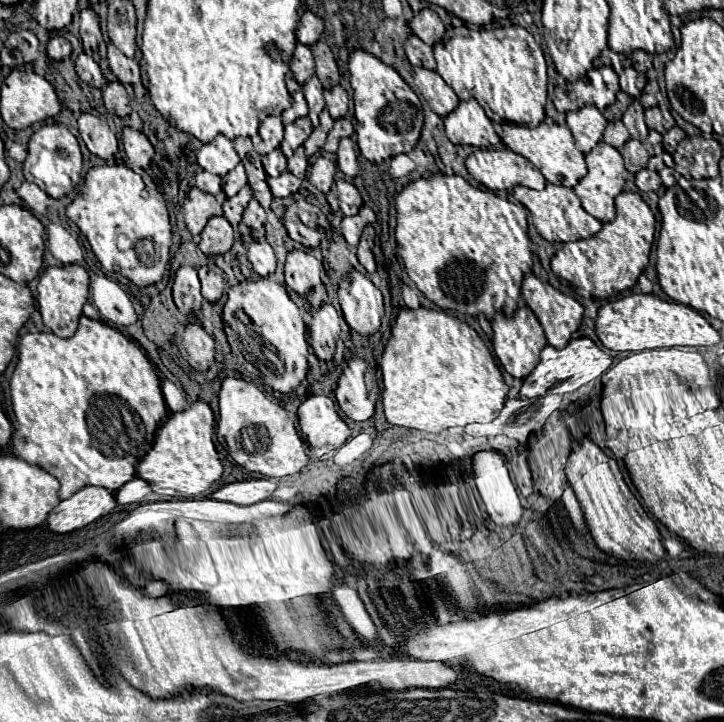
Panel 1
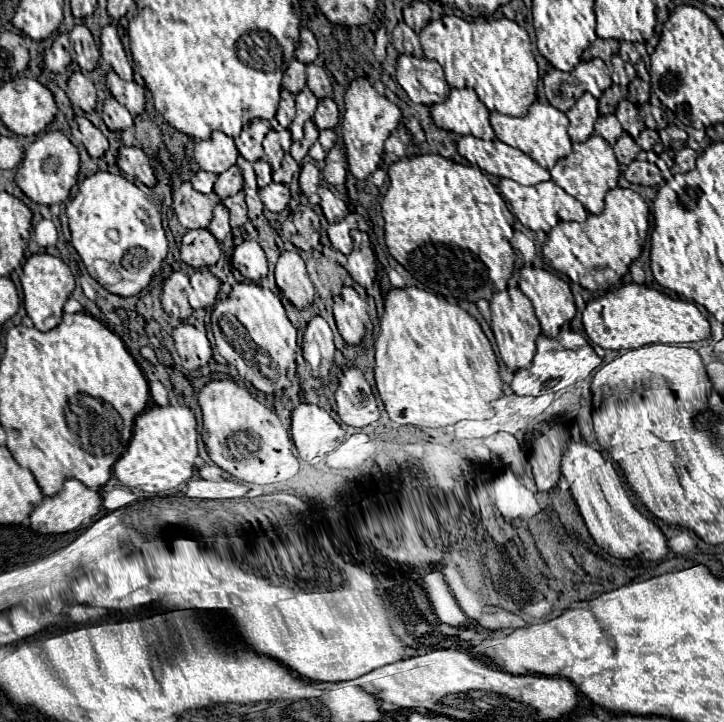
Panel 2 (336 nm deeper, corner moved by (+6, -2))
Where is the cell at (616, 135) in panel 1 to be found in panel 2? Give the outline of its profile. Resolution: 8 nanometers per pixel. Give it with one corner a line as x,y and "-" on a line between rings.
605,114
605,116
597,118
597,122
595,122
595,134
603,136
613,146
615,140
623,134
623,128
621,128
619,120
615,118
615,114

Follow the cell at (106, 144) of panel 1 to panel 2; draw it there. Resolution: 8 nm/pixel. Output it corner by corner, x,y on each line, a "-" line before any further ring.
73,116
69,120
71,126
71,134
87,148
91,158
103,158
103,154
109,148
107,138
101,134
101,130
97,130
87,118
83,116

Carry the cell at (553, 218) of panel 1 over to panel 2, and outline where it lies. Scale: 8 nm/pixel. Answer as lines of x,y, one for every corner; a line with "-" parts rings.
501,178
499,182
499,192
505,198
505,202
511,206
511,212
519,218
519,222
531,230
543,230
549,232
557,222
561,220
573,220
573,222
583,222
587,218
585,206
569,196
563,188
559,188
555,182
539,182
535,186
521,186
515,180

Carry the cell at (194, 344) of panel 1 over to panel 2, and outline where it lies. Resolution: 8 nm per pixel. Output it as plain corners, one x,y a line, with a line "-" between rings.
179,324
173,328
173,340
183,368
195,370
211,360
213,352
203,330
197,330
191,324

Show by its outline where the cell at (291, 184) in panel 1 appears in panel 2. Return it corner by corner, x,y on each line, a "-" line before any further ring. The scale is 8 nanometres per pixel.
271,182
271,184
265,186
265,188
261,188
261,190
259,190
259,196
261,196
263,206
265,206
267,210
275,212
275,214
283,212
283,210
287,208
289,200
291,200
289,188
287,188
285,184
275,184
275,182

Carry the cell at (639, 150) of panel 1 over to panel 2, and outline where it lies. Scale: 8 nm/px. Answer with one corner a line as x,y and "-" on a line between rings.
623,132
619,138
617,138
617,142
615,142
615,156
617,156
617,160
621,162
621,164
631,164
635,158
637,158
637,154
641,152
641,148
635,144
635,140
627,134
627,132

